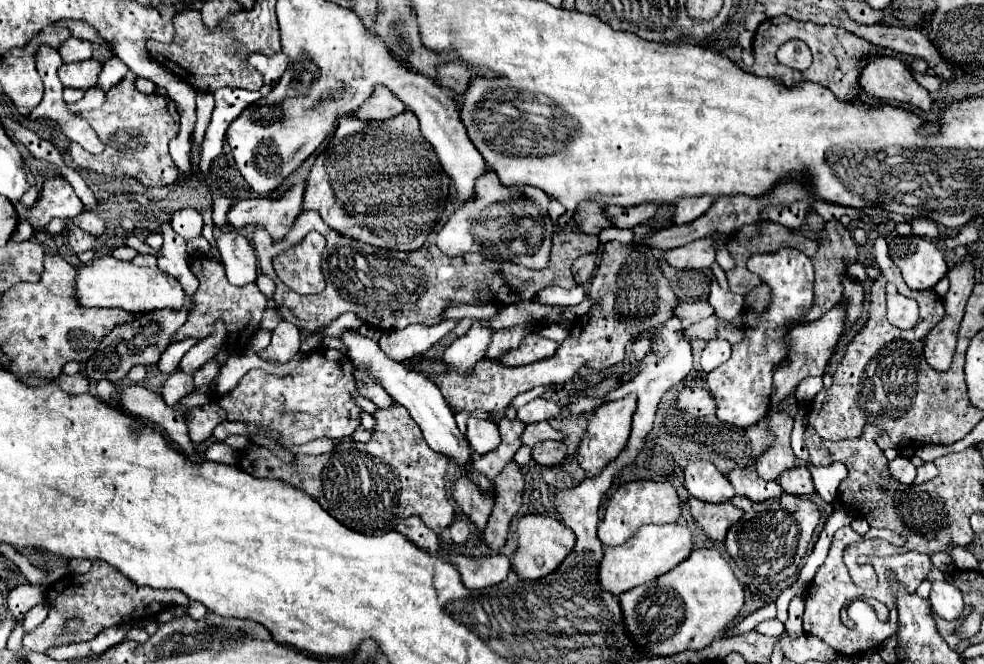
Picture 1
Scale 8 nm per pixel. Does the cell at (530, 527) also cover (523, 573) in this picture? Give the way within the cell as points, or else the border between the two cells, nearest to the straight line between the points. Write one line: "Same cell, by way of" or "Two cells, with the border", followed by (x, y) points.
Same cell, by way of (525, 550)

